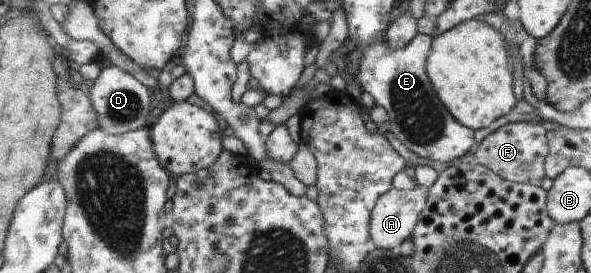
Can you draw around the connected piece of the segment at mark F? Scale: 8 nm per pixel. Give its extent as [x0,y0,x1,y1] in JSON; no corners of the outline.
[476,122,547,187]

